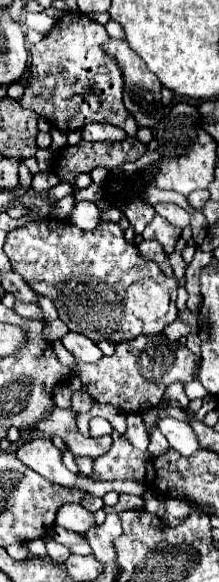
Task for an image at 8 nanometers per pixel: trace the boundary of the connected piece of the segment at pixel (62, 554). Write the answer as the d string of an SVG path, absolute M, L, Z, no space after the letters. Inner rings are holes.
M48 539L48 541L46 541L46 551L48 551L48 557L50 557L54 563L64 563L64 561L68 559L68 555L70 555L68 547L56 543L54 539Z

